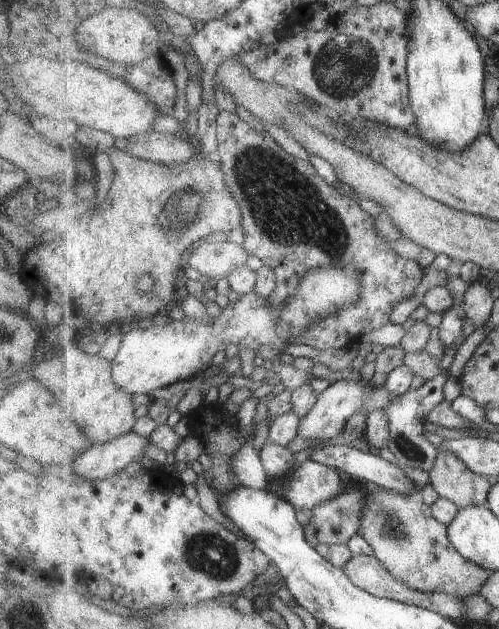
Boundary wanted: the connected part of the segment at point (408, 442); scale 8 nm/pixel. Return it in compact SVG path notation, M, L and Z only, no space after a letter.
M442 370L438 376L426 381L417 389L408 390L406 394L397 396L390 402L390 406L385 408L388 412L388 418L390 418L388 420L391 432L389 447L396 455L398 465L422 469L426 472L431 472L436 466L439 449L426 438L426 434L429 432L426 430L426 419L428 414L432 412L432 408L436 408L444 400L444 388L442 387L448 382L448 377L447 370Z

